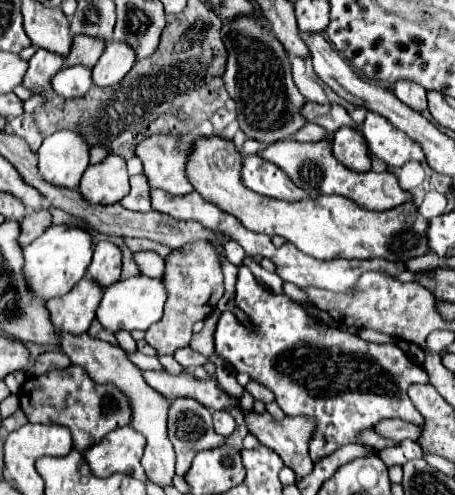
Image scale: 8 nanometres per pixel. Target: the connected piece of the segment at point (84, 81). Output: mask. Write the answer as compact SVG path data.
M86 66L62 68L62 72L52 76L52 90L62 98L80 98L92 86L92 70Z

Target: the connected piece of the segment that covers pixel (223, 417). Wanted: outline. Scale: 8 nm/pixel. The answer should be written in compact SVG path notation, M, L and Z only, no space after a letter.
M216 410L216 412L212 412L212 416L214 416L214 430L216 430L218 434L230 436L230 434L234 432L236 422L234 422L234 418L232 418L230 412L226 412L226 410L218 412L218 410Z

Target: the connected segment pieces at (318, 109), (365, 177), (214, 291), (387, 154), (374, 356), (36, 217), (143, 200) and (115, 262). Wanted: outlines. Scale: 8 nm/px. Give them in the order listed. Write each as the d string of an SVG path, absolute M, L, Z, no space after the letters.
M308 102L302 110L302 114L310 120L316 122L320 126L324 126L328 132L336 132L340 126L350 126L350 128L358 128L358 124L350 118L350 114L336 104L316 104L316 102Z
M282 140L282 142L274 142L274 144L266 146L258 154L264 160L282 168L290 176L290 180L306 192L314 190L318 194L338 194L338 196L350 198L352 202L360 204L360 208L366 208L366 210L390 210L390 208L400 206L406 200L410 200L410 194L406 194L398 186L396 174L392 174L388 170L384 170L384 172L372 172L370 170L366 174L352 172L332 156L332 146L326 140L320 140L320 142Z
M190 244L190 248L174 248L166 258L166 272L162 282L166 284L168 300L164 306L164 316L146 330L146 342L162 354L174 354L178 348L188 346L192 336L192 326L204 320L224 294L222 270L216 266L216 252L210 244Z
M368 112L364 124L362 124L362 134L368 142L368 150L384 160L388 168L400 168L410 160L424 162L422 148L406 136L406 132L398 130L390 120L384 116L378 116L376 112Z
M240 266L240 272L242 274L238 274L236 282L236 306L250 316L254 330L242 326L232 312L224 312L214 332L216 354L236 372L246 372L250 380L272 390L286 416L306 416L306 420L314 420L314 436L310 438L310 456L314 462L332 454L340 446L354 442L354 436L360 428L372 428L382 418L400 418L424 428L426 420L422 420L422 414L410 402L406 388L414 382L426 384L428 374L422 366L408 360L408 356L394 342L370 344L356 334L326 328L308 316L308 312L294 304L288 296L266 290L266 286L262 286L246 266Z
M40 210L40 212L32 212L24 218L24 222L20 224L20 236L18 236L18 244L22 248L26 248L32 240L36 240L44 230L46 230L46 220L50 220L50 212L48 210Z
M144 174L130 178L130 192L120 204L134 212L150 212L152 210L150 208L150 184Z
M98 242L94 246L94 258L88 268L88 276L100 284L100 288L108 288L120 278L120 254L112 242Z

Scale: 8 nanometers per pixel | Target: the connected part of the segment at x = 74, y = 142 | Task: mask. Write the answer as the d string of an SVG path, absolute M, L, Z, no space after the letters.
M58 130L38 148L38 170L48 184L76 188L88 168L88 144L72 130Z

